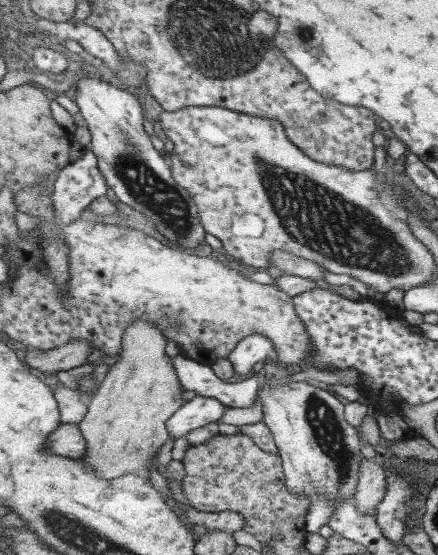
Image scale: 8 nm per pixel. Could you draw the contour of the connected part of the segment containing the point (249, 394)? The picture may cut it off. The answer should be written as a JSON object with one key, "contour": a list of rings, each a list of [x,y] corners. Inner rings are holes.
{"contour":[[[184,355],[176,356],[174,359],[179,381],[182,382],[182,388],[187,391],[218,399],[228,408],[248,408],[259,399],[260,372],[240,382],[229,382],[219,379],[210,365],[203,365],[203,362],[194,361]]]}

